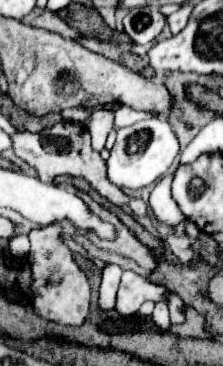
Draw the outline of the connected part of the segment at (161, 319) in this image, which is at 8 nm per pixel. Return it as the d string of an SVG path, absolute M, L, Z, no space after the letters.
M157 302L155 310L153 310L153 322L163 330L169 330L169 326L171 326L171 322L167 320L167 314L169 314L169 310L167 310L165 302Z

